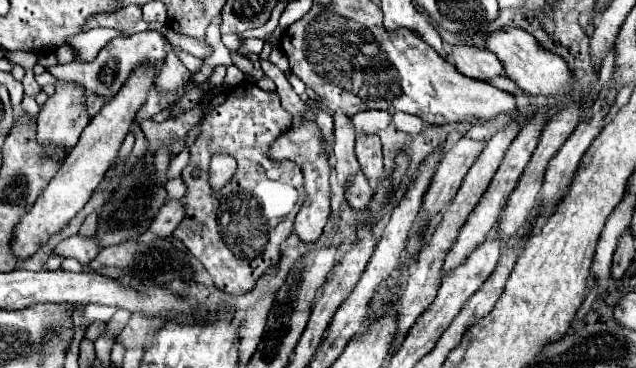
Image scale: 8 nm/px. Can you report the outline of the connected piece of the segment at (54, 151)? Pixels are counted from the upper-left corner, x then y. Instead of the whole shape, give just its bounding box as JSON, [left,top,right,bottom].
[36,81,88,161]

